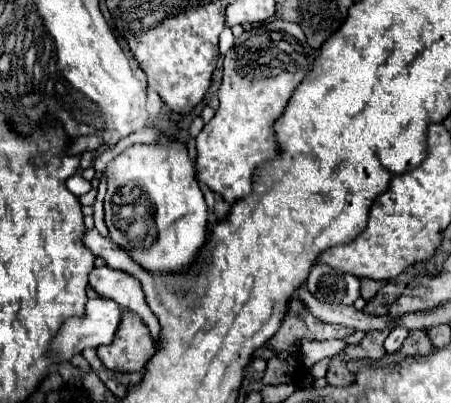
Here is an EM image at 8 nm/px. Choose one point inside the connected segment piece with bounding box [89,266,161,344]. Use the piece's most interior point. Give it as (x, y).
(122, 287)

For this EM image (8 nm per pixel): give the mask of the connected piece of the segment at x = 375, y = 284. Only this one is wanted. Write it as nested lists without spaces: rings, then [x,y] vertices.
[[[365,278],[365,280],[361,280],[361,296],[365,300],[371,300],[383,286],[385,286],[383,280],[369,280],[369,278]]]

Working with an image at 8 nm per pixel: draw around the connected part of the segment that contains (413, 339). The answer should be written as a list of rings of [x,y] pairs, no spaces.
[[[413,330],[407,340],[403,342],[401,346],[401,358],[405,356],[417,356],[417,354],[429,354],[433,350],[429,338],[427,338],[427,332],[425,330]]]

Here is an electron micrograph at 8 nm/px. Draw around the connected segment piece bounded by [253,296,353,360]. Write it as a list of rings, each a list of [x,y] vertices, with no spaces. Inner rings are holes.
[[[293,296],[289,300],[281,328],[253,356],[269,360],[281,352],[289,352],[291,348],[297,348],[303,338],[307,338],[307,340],[331,340],[331,338],[347,338],[351,332],[353,332],[351,328],[337,326],[337,324],[325,324],[325,322],[323,322],[323,330],[321,330],[321,320],[317,320],[305,308],[305,304],[297,296]]]

